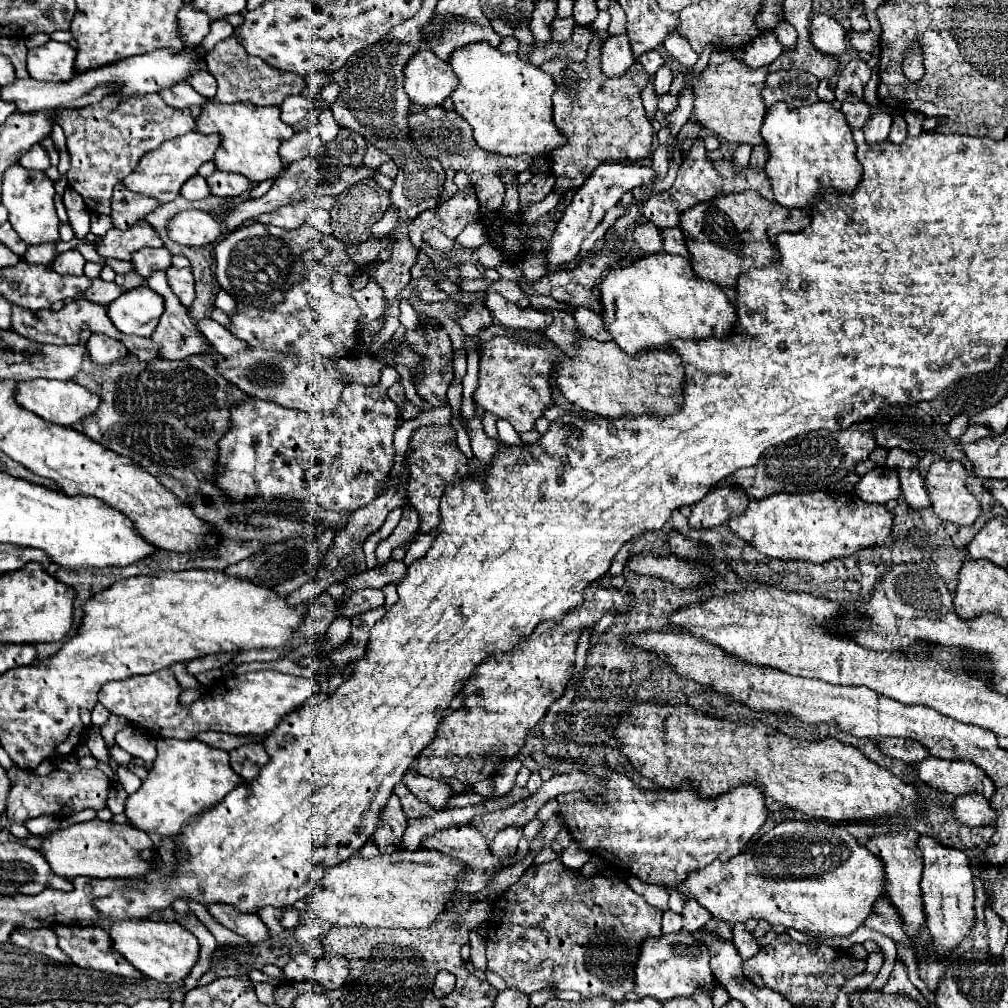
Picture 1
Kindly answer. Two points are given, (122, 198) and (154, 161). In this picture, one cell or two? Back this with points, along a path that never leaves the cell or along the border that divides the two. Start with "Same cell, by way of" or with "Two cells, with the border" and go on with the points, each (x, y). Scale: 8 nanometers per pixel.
Two cells, with the border (122, 183), (131, 192), (158, 200), (160, 205)

